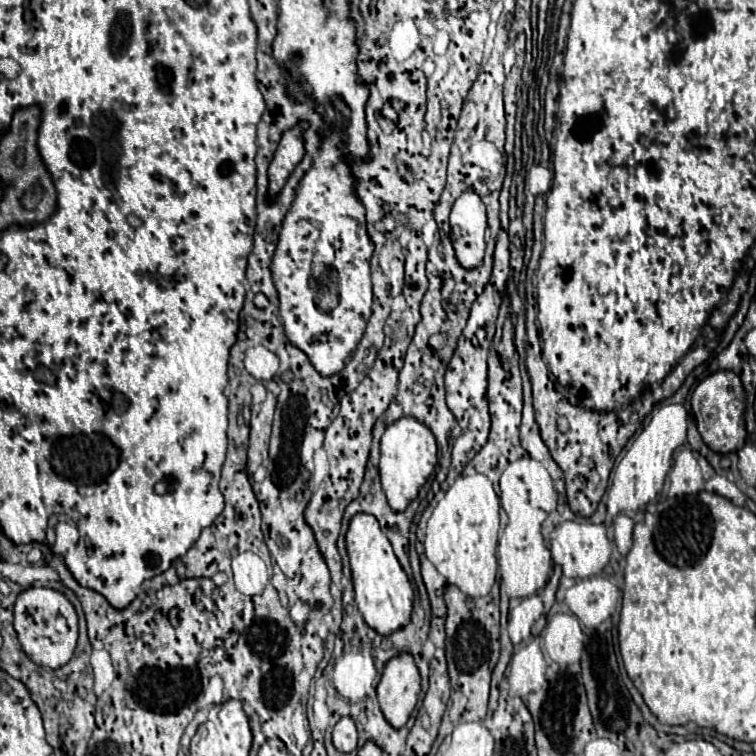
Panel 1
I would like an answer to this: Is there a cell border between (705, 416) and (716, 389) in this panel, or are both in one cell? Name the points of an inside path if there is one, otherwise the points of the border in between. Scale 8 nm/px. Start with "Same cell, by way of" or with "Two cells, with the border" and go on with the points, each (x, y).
Same cell, by way of (710, 402)

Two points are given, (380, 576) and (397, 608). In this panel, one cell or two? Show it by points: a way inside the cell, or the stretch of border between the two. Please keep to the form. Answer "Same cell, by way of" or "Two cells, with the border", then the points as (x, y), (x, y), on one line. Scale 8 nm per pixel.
Same cell, by way of (397, 602)

